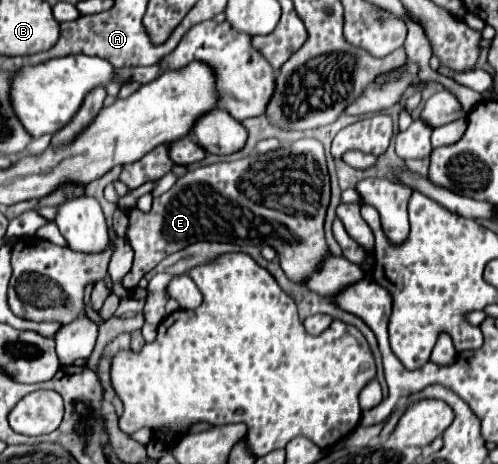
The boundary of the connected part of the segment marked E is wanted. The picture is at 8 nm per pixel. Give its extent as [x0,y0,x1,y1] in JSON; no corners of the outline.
[122,141,330,289]

